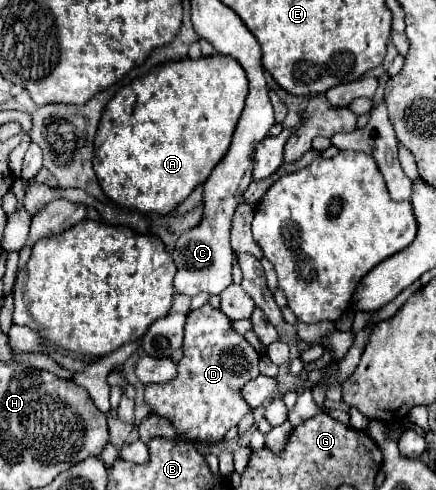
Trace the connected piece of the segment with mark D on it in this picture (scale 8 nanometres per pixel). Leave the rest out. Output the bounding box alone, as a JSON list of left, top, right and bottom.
[145,305,259,443]

